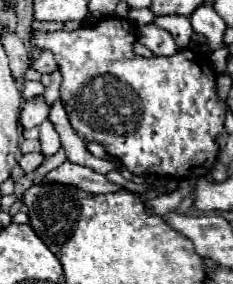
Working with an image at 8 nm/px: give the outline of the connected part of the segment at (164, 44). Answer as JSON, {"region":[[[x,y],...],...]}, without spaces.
{"region":[[[154,23],[138,27],[136,39],[138,39],[138,43],[152,49],[154,55],[174,55],[178,51],[178,45],[174,43],[172,35],[168,35],[168,31],[156,27]]]}

